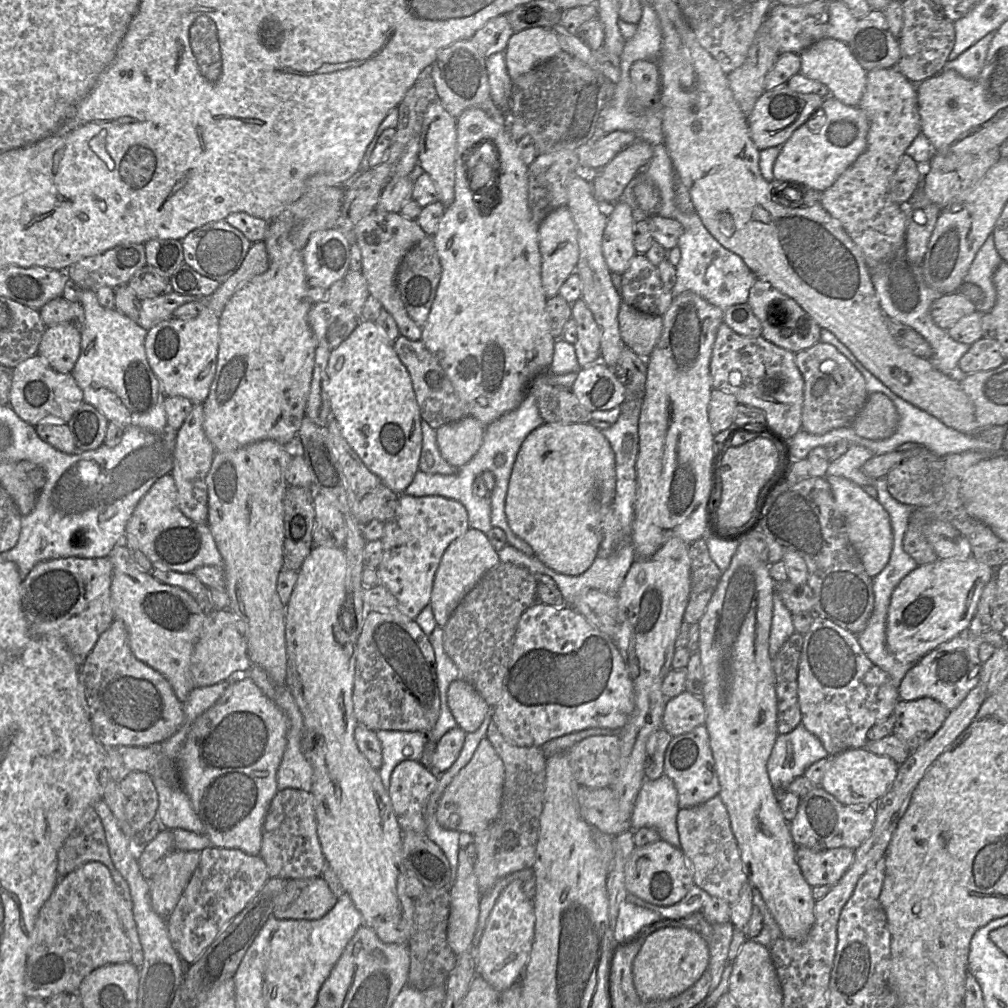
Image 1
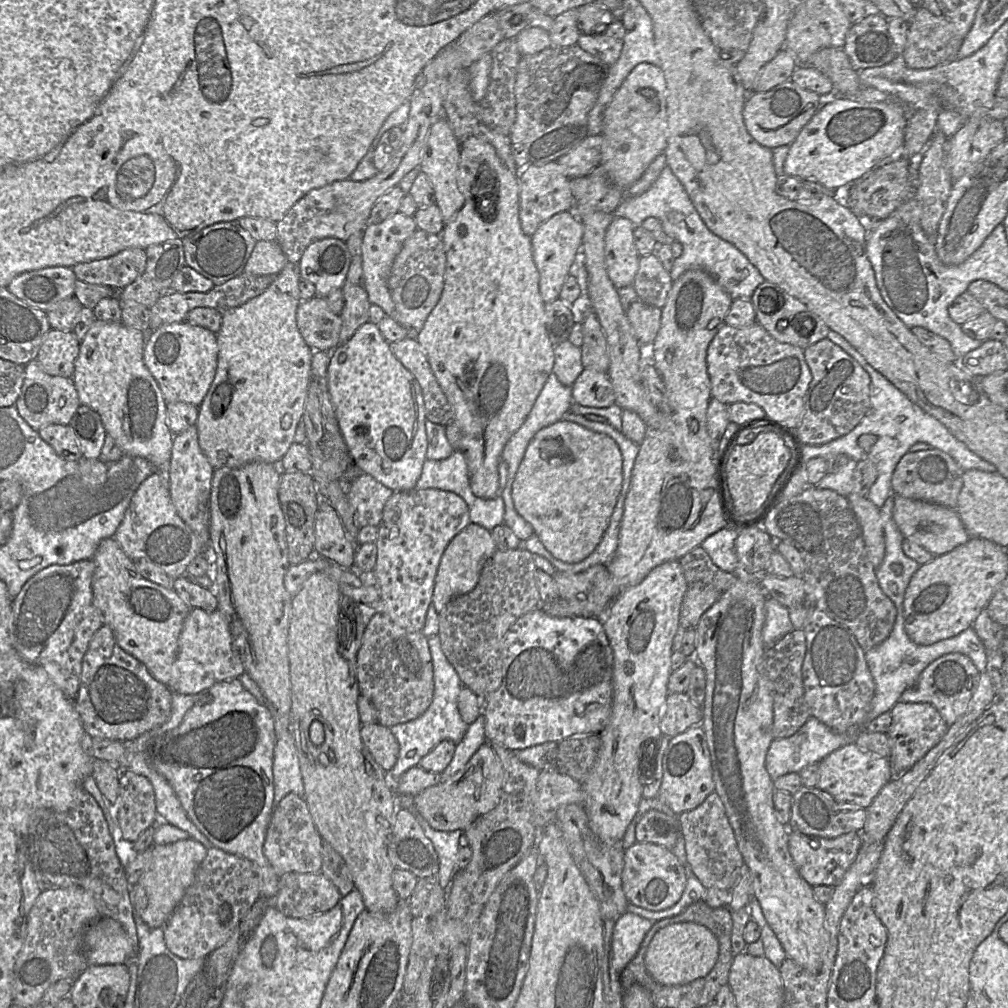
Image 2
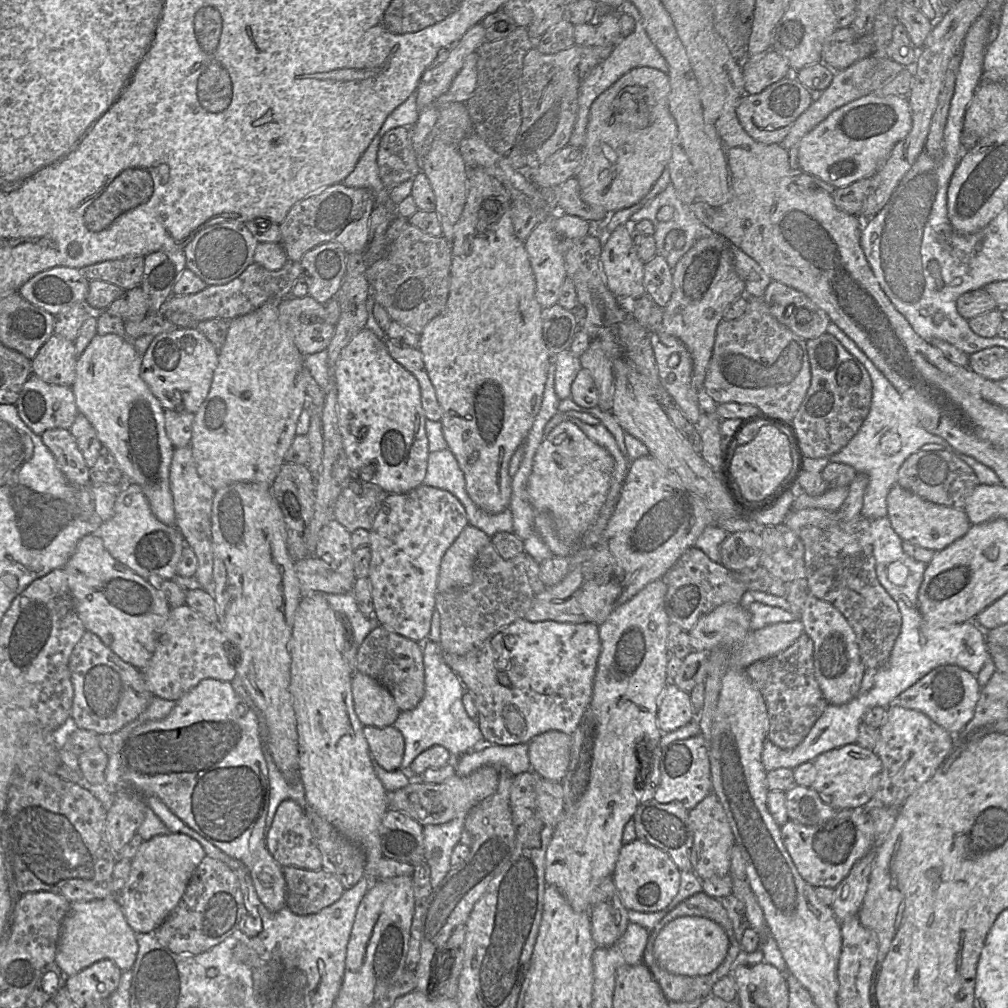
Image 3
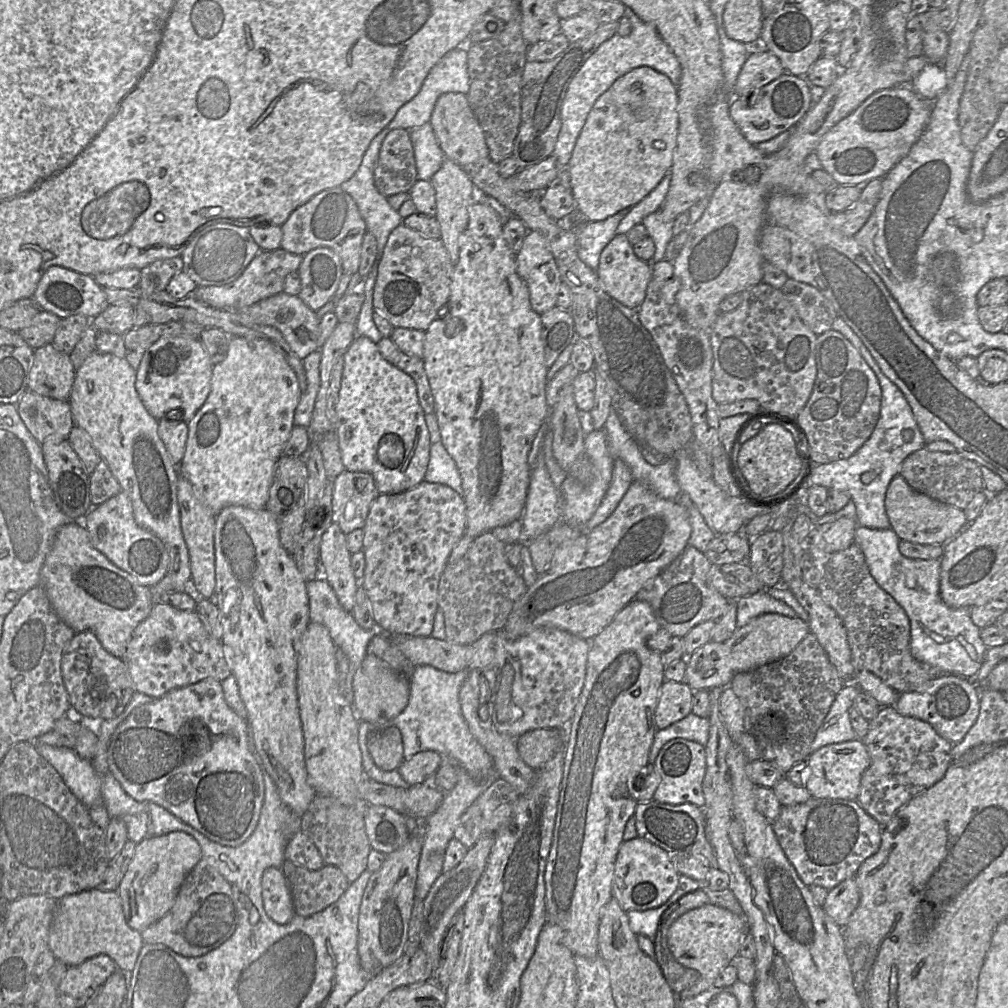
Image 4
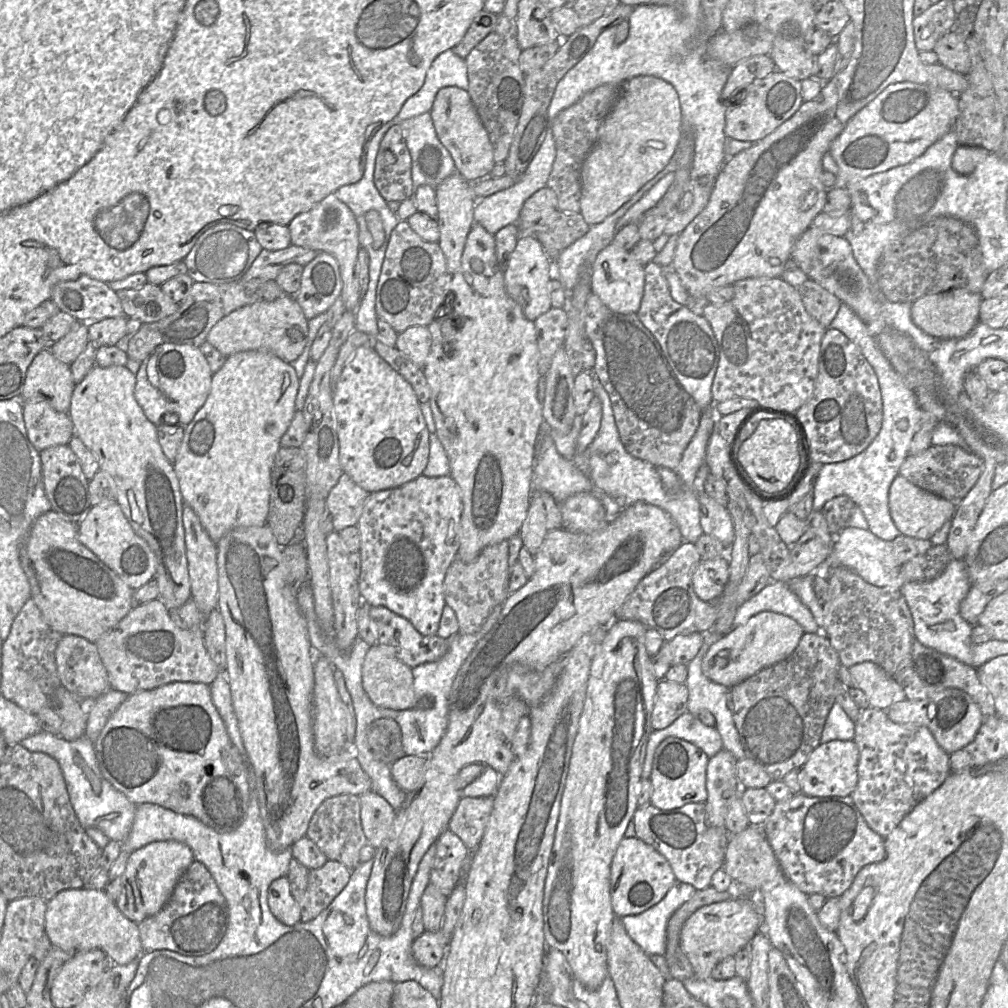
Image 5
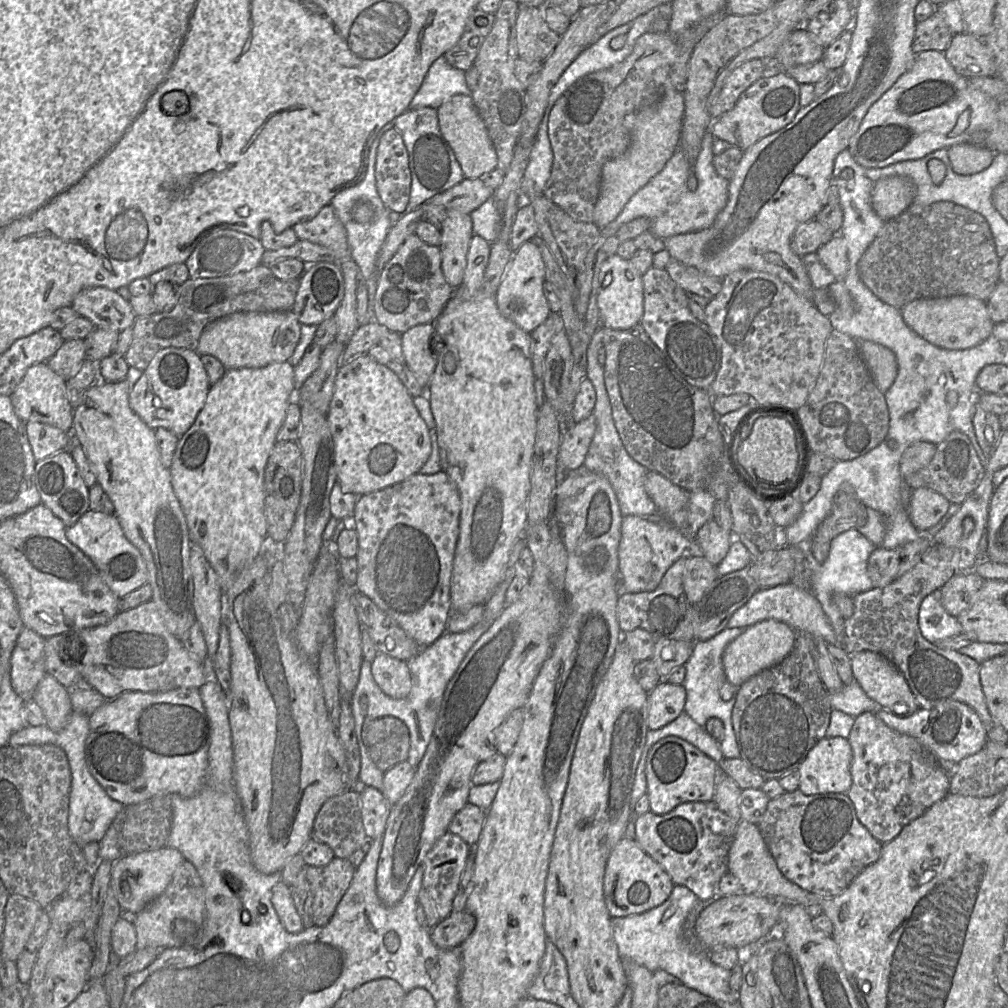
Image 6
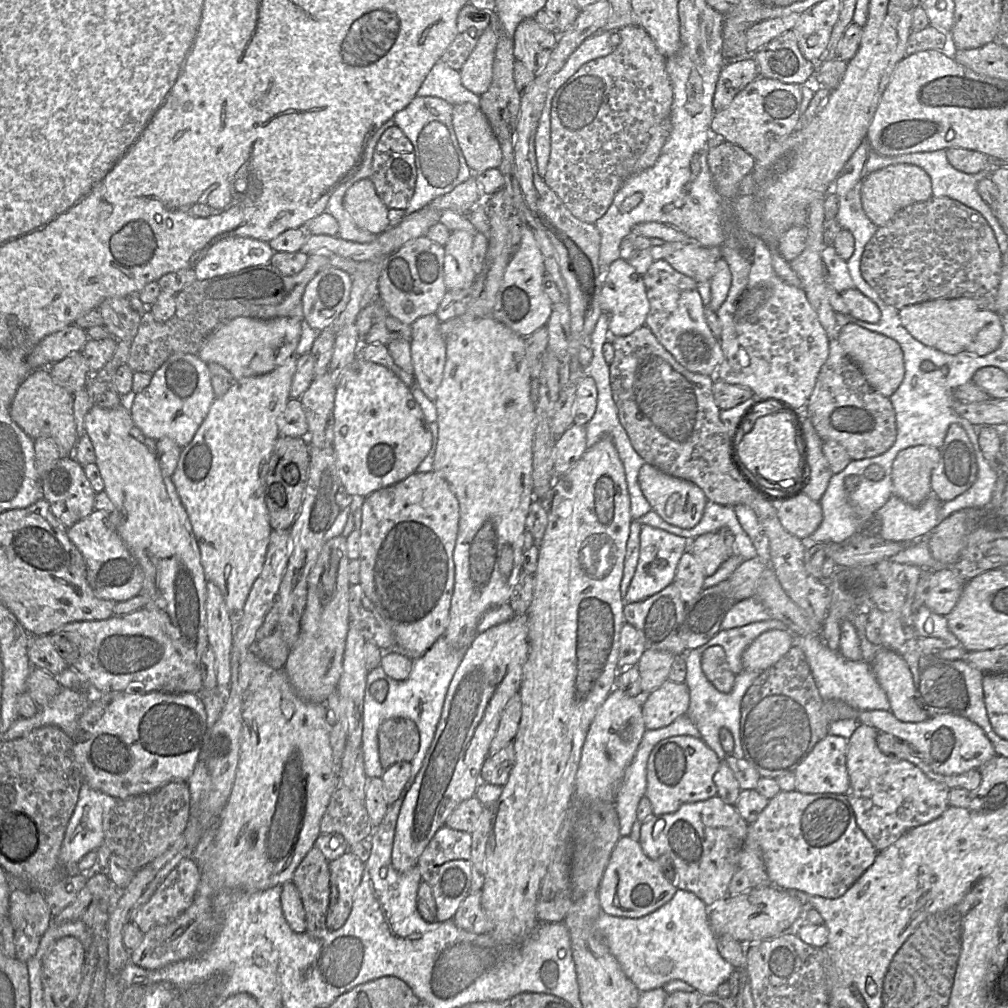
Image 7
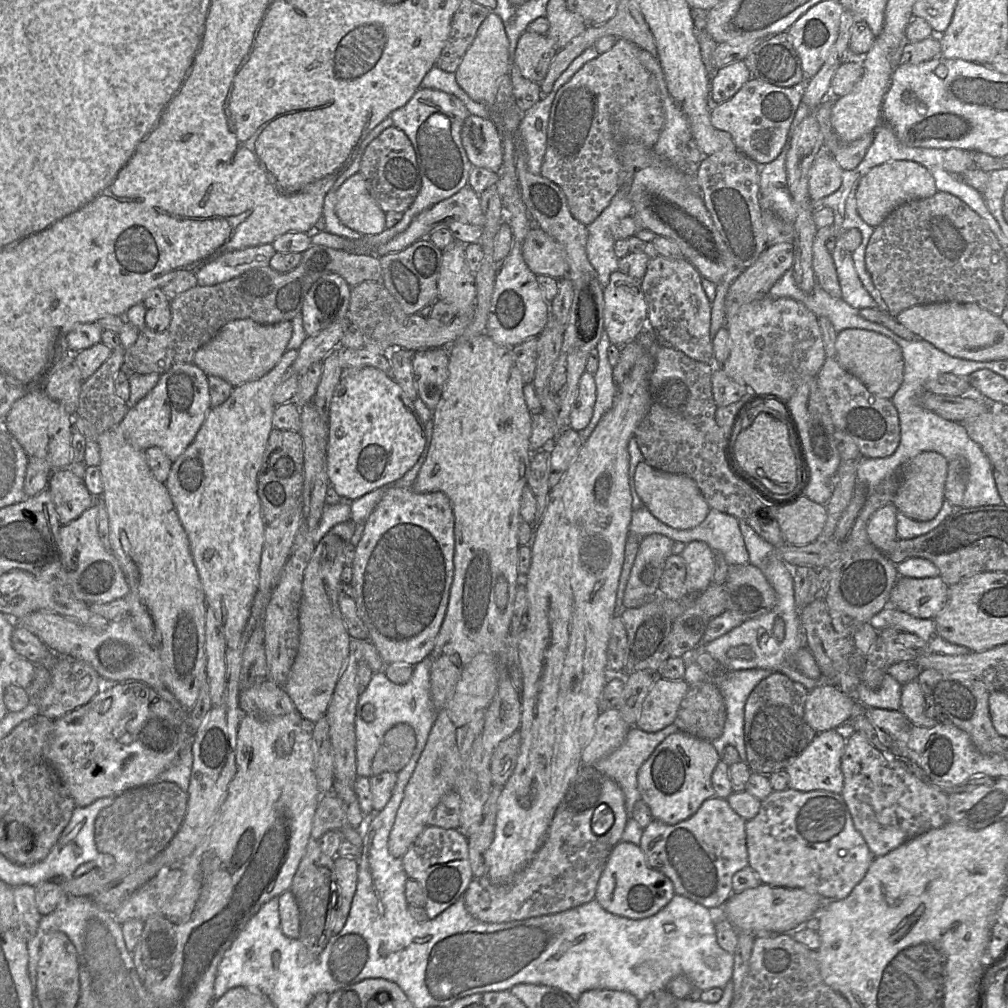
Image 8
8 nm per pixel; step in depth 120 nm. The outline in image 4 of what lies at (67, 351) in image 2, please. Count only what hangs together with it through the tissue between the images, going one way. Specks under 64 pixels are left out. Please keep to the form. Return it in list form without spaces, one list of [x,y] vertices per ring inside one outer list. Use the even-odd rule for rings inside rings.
[[[48,343],[34,351],[28,390],[49,398],[69,401],[75,372],[70,356],[57,350],[53,343]]]

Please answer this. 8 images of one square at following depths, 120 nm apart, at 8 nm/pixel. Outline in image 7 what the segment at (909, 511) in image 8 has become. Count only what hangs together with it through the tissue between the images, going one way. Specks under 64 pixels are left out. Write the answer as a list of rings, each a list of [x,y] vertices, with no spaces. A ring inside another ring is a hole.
[[[917,445],[898,453],[892,466],[892,494],[911,506],[919,506],[932,493],[931,474],[940,450]]]

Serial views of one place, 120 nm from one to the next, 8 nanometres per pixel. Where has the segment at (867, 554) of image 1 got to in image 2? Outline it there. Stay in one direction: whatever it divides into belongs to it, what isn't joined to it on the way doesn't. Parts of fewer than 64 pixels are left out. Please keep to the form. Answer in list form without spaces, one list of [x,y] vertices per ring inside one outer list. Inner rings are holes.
[[[851,493],[847,500],[861,528],[868,558],[877,569],[884,560],[885,538],[880,517],[880,508],[867,497]]]

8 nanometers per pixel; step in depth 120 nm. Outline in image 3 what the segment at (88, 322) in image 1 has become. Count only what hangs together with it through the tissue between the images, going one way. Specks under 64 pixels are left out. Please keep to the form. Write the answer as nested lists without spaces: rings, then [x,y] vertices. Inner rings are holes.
[[[97,334],[77,359],[76,377],[71,387],[79,413],[90,421],[102,445],[112,453],[126,483],[138,485],[154,516],[162,523],[173,526],[175,511],[169,477],[175,447],[166,433],[165,409],[140,376],[142,358],[130,339],[116,334]]]

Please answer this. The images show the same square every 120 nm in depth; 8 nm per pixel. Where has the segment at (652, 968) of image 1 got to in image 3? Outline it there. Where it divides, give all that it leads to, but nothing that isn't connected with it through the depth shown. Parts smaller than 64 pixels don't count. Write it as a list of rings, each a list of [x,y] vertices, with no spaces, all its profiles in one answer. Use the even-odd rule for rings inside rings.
[[[680,916],[659,931],[653,953],[658,964],[670,973],[700,976],[711,973],[722,963],[728,947],[725,930],[715,921],[702,916]]]

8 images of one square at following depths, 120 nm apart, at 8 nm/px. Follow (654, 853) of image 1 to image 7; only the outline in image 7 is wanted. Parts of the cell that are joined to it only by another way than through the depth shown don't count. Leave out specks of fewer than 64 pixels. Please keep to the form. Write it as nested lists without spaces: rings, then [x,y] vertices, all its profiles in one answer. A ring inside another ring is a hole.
[[[621,836],[611,851],[603,872],[598,897],[604,913],[638,918],[667,903],[677,889],[660,865],[644,853],[639,841],[629,836]]]

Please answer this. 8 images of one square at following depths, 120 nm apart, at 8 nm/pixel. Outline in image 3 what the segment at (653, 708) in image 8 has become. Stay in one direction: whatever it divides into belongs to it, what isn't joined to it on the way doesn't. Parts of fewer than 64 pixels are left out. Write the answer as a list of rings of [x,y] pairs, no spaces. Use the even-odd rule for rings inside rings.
[[[672,681],[663,692],[658,708],[657,724],[663,734],[684,727],[696,719],[690,693],[679,689]]]

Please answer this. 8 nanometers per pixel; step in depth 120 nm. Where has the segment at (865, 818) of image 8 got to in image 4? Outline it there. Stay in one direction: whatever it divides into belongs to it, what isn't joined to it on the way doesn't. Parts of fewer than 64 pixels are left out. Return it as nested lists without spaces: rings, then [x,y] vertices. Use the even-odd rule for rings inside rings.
[[[894,706],[881,707],[877,716],[869,721],[868,732],[861,740],[870,755],[870,764],[862,774],[857,802],[882,827],[891,821],[899,808],[941,780],[952,762],[953,744],[940,736],[929,723],[903,716]]]

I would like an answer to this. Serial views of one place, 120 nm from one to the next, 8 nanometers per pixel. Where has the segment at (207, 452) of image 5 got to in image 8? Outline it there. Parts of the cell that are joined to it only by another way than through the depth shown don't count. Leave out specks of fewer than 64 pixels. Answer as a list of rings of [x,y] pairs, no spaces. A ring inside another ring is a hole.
[[[286,350],[276,366],[263,377],[234,387],[229,398],[209,410],[193,442],[173,462],[164,483],[187,534],[194,563],[205,592],[207,609],[211,607],[224,628],[226,645],[237,648],[251,616],[258,589],[261,554],[266,524],[258,496],[257,477],[262,465],[275,410],[273,394],[284,373],[292,365],[298,350]]]

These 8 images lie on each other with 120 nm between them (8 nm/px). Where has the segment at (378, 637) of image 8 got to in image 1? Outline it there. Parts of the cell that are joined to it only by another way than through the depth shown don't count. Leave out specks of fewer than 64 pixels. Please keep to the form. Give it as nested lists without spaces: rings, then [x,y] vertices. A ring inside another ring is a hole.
[[[399,494],[392,518],[384,523],[380,539],[383,554],[377,568],[380,583],[397,600],[397,612],[415,619],[430,604],[435,574],[443,554],[469,528],[468,512],[456,500],[437,495],[414,497]]]

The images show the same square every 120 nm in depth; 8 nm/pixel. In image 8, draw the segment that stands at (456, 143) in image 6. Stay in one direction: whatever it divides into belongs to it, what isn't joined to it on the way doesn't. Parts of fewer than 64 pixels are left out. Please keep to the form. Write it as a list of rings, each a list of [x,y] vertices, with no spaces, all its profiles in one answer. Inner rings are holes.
[[[470,114],[464,122],[461,139],[474,167],[500,172],[503,162],[502,136],[493,119]]]

